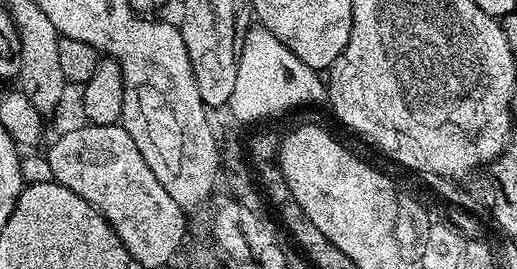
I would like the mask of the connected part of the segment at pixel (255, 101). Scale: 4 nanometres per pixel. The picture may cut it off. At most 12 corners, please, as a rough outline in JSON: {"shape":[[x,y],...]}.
{"shape":[[265,25],[240,43],[227,108],[260,121],[326,85]]}

